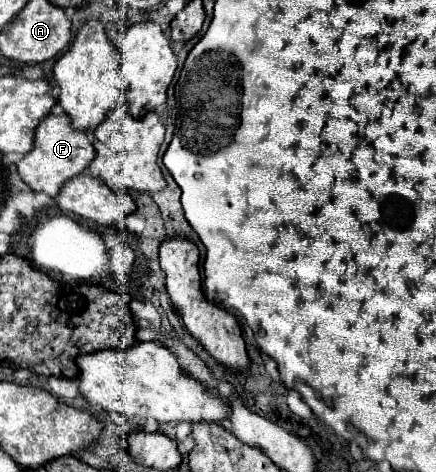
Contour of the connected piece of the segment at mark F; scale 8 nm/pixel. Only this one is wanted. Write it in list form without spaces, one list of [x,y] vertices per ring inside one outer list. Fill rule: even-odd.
[[[48,114],[36,128],[32,150],[18,162],[18,172],[32,190],[42,190],[54,198],[64,182],[84,172],[84,168],[92,162],[94,154],[96,152],[92,142],[88,140],[88,134],[84,130],[76,130],[68,114]]]

